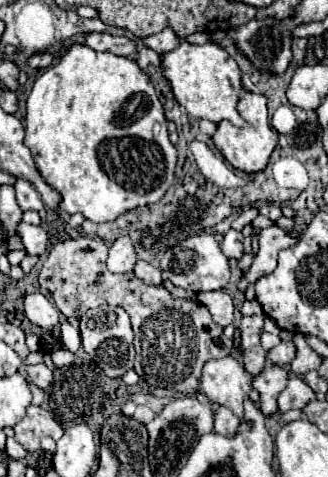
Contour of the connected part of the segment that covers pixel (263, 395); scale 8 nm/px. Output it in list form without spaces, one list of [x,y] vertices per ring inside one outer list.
[[[268,365],[268,367],[264,367],[262,373],[252,377],[254,389],[260,395],[262,413],[266,417],[272,417],[278,411],[276,399],[278,399],[278,393],[286,387],[286,381],[288,381],[288,371],[278,365]]]

